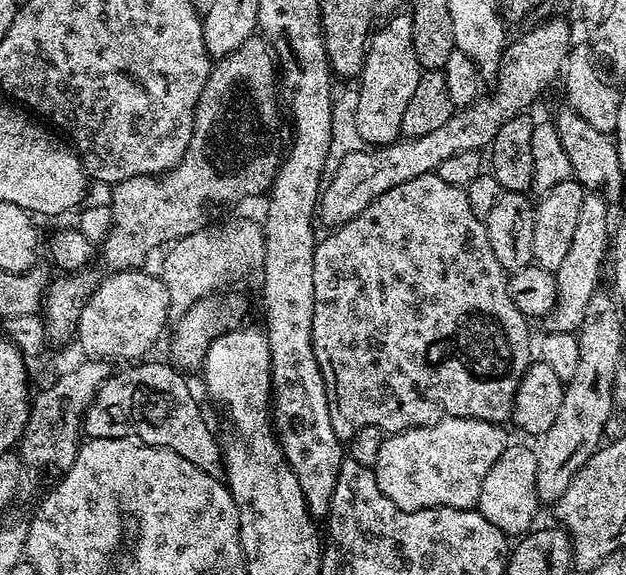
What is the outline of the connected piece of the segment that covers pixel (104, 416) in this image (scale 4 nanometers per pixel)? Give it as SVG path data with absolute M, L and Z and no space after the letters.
M137 362L132 366L125 366L122 372L117 371L110 375L109 379L98 389L97 396L90 402L89 409L85 412L83 432L90 440L95 438L127 438L138 440L141 444L155 446L156 448L169 448L179 458L187 458L191 466L199 466L211 478L224 481L227 476L227 460L221 457L221 448L189 389L189 384L184 375L168 362L162 364L145 364L149 362Z

